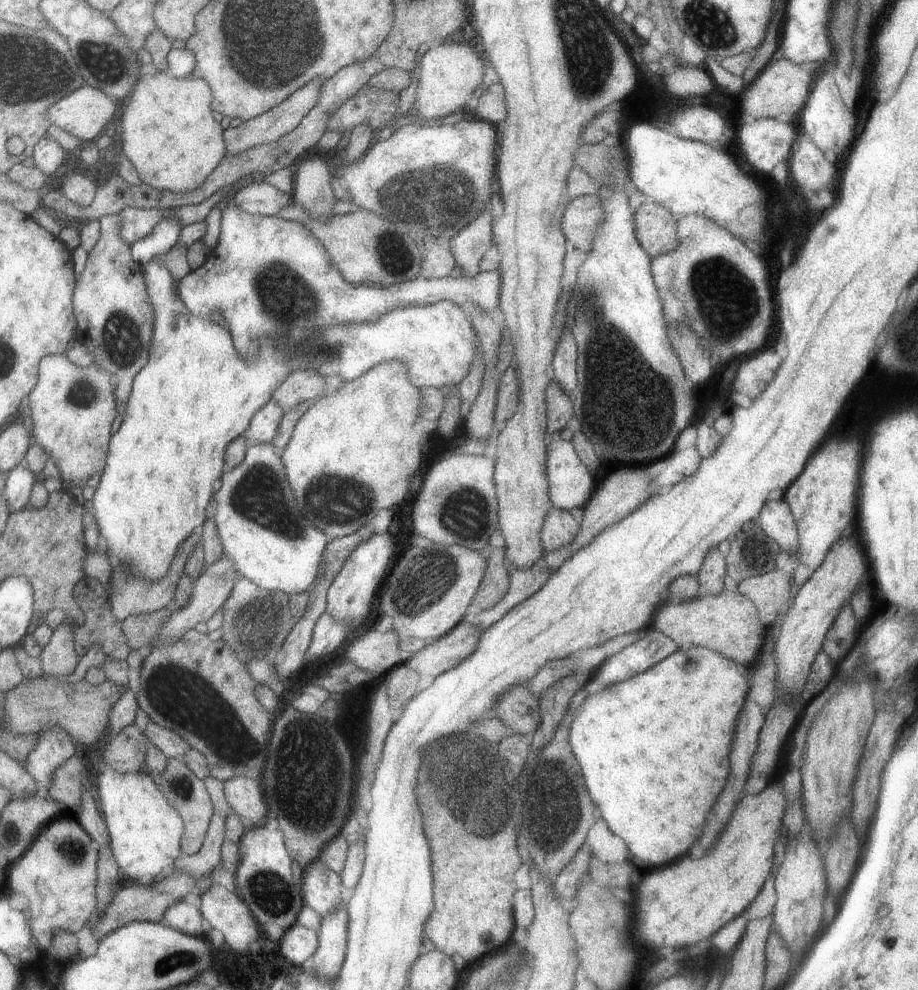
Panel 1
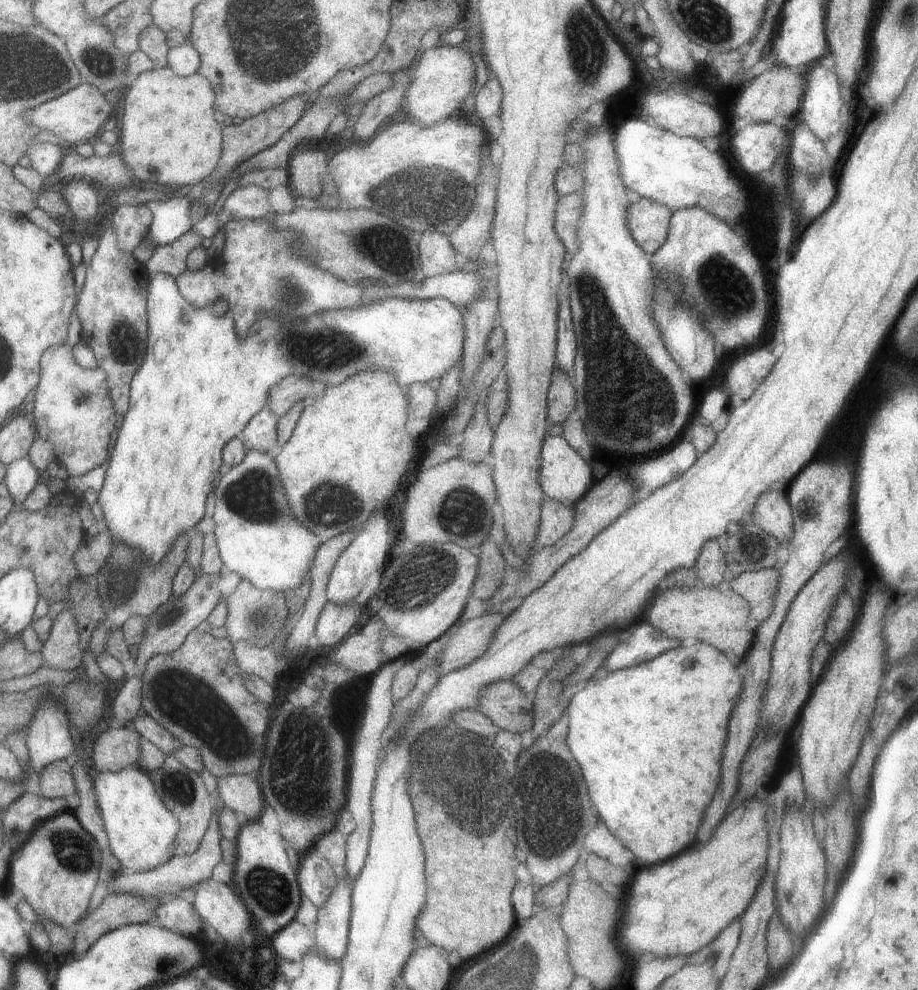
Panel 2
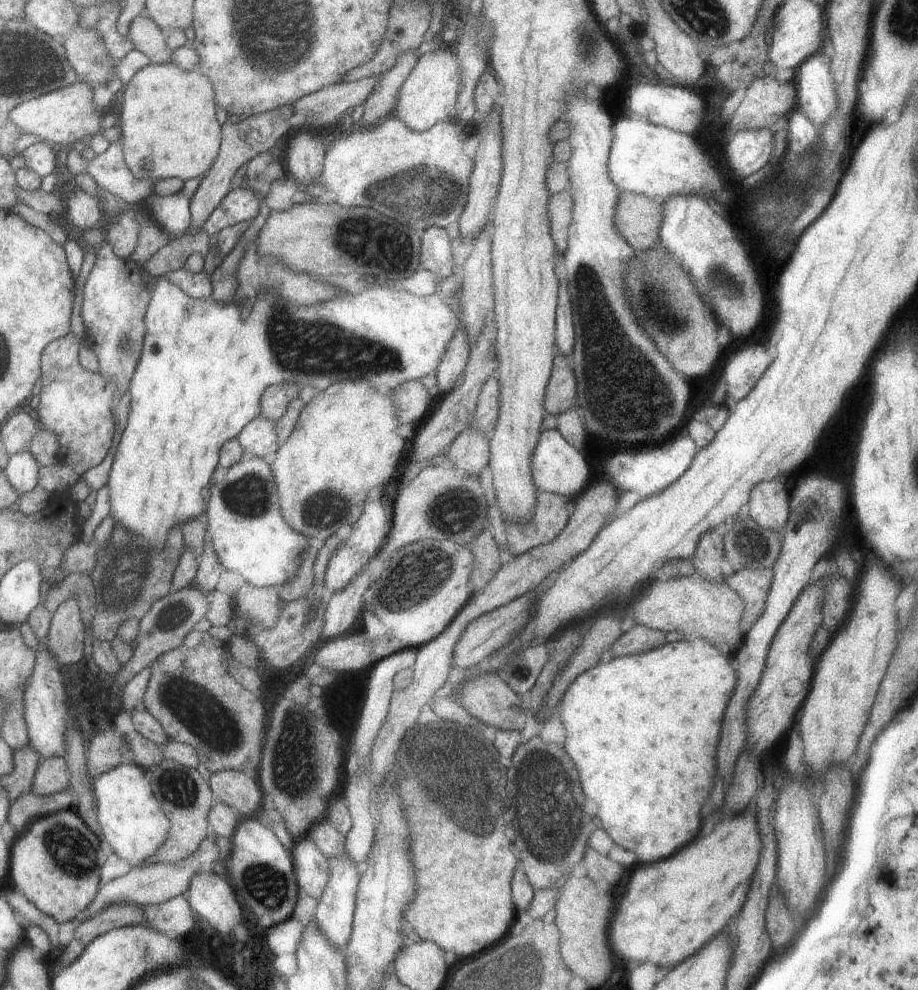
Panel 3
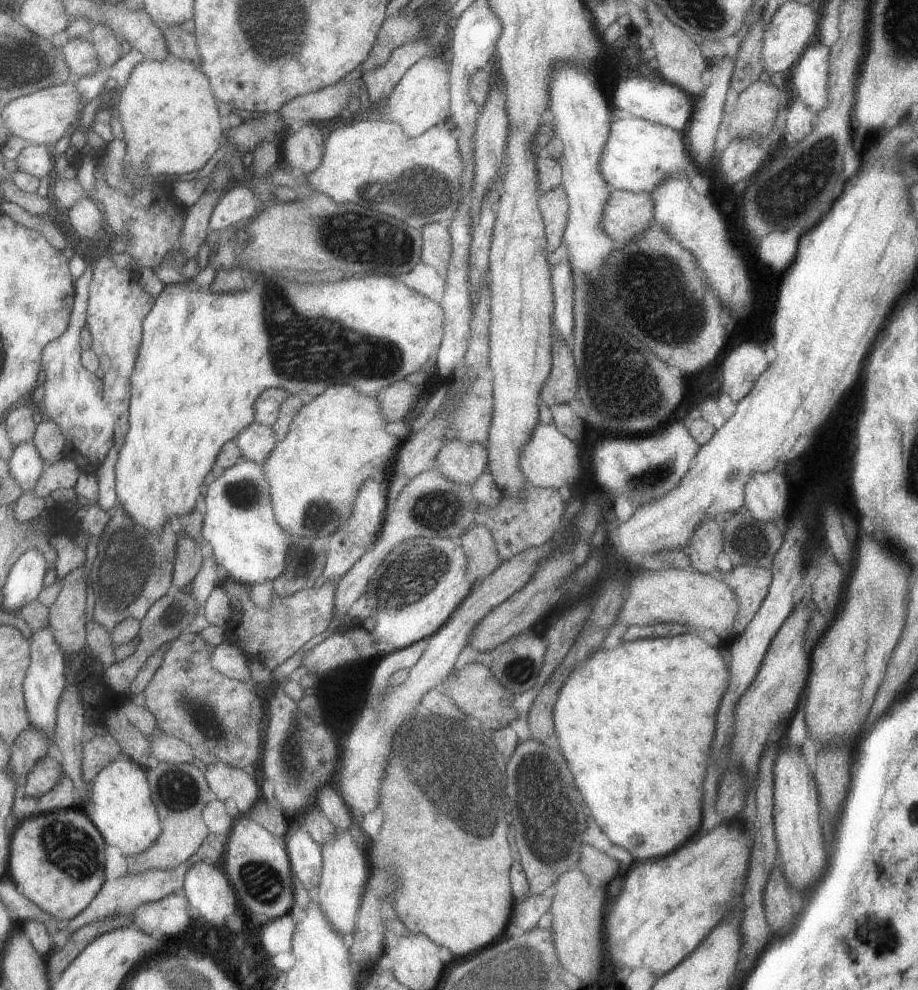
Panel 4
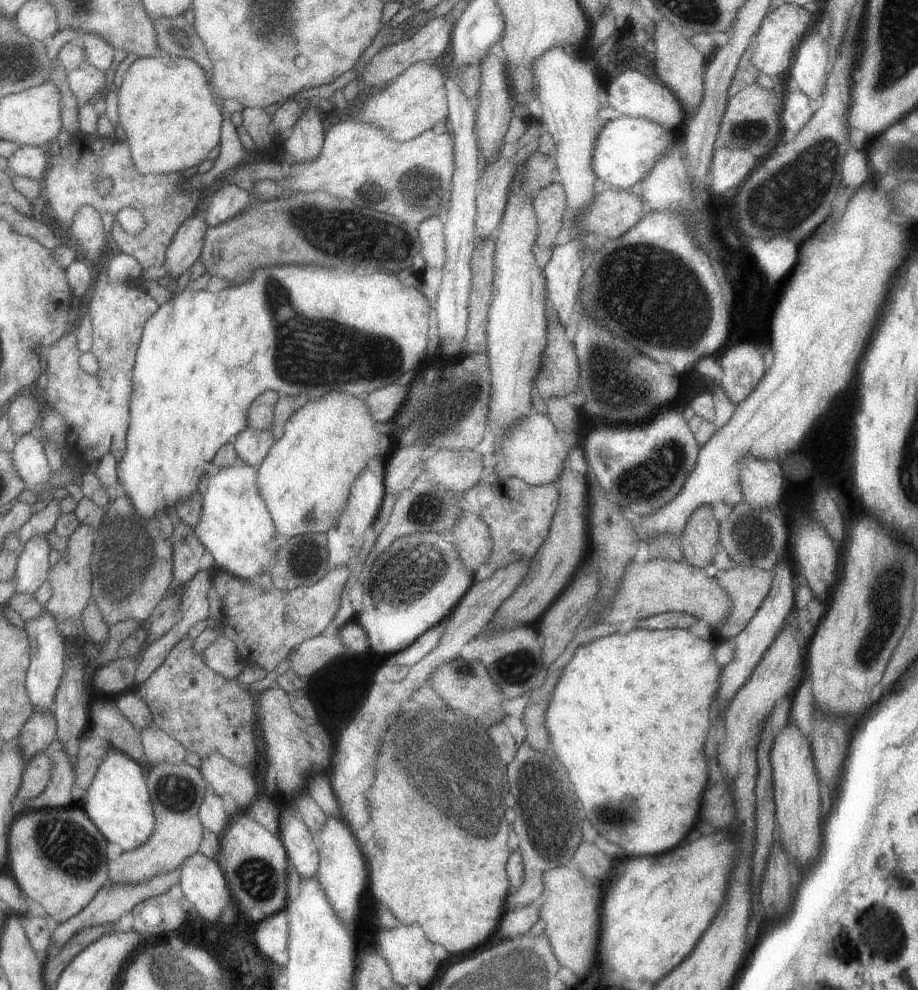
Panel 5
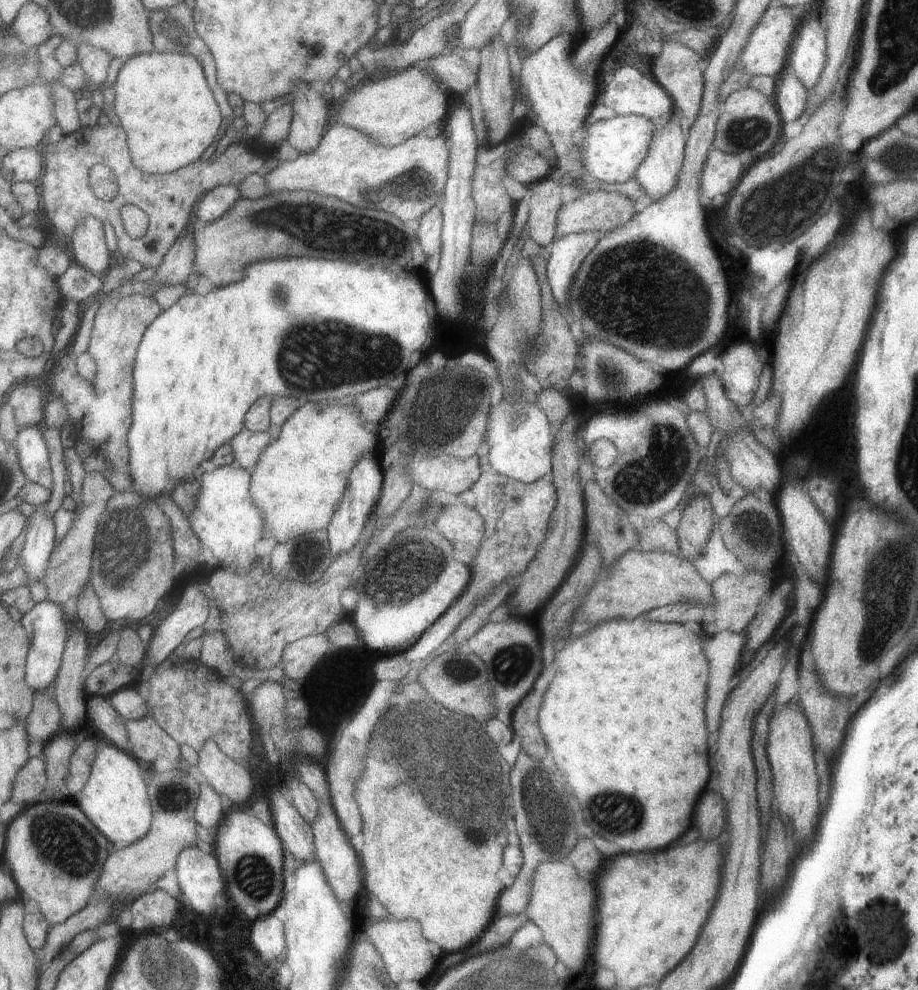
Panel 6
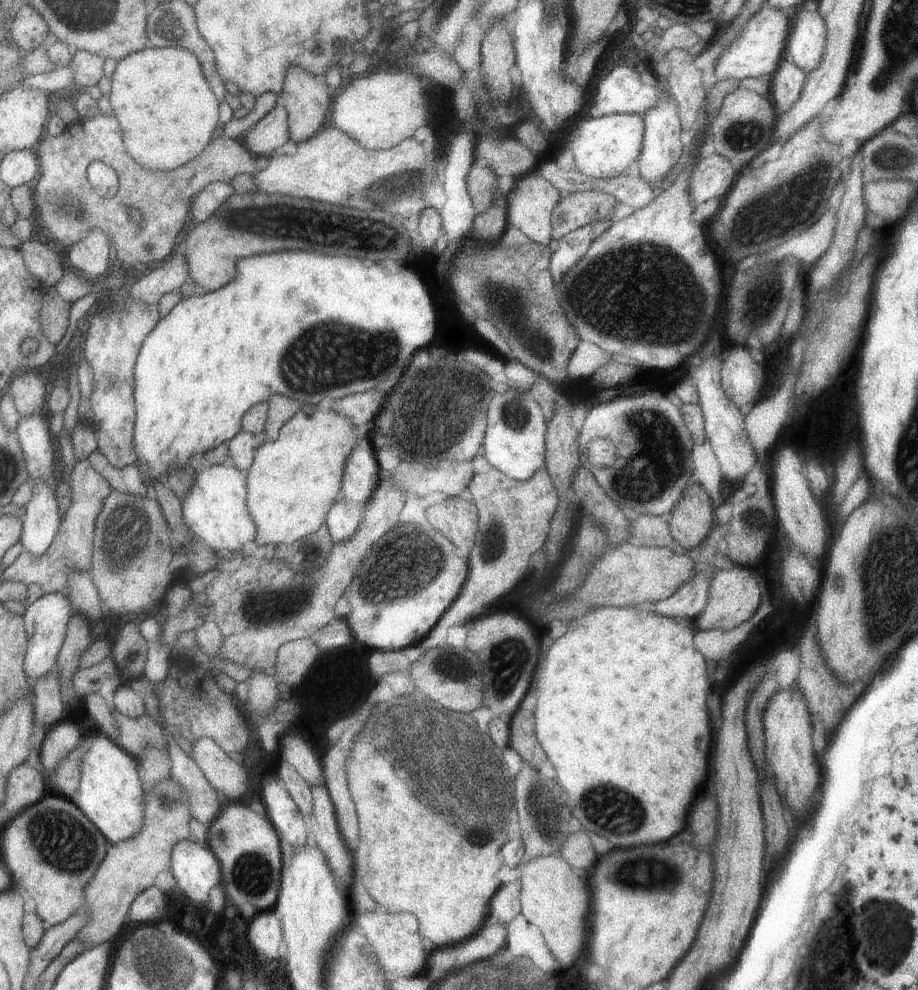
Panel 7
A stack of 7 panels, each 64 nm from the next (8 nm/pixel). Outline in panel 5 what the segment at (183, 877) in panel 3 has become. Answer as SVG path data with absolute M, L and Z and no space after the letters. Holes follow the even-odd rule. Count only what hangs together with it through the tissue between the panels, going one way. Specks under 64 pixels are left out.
M173 870L169 874L161 874L161 876L153 876L153 880L149 882L143 882L143 884L127 884L127 886L103 886L95 898L83 908L79 910L75 916L71 916L69 920L65 920L63 924L57 924L57 928L51 932L51 940L49 940L49 948L47 948L47 954L43 960L49 960L53 958L61 948L63 944L77 932L85 930L85 928L93 928L93 926L111 926L111 924L117 924L121 920L121 914L123 912L133 912L133 906L145 898L151 898L151 896L157 896L161 892L167 892L169 886L179 886L179 870Z

